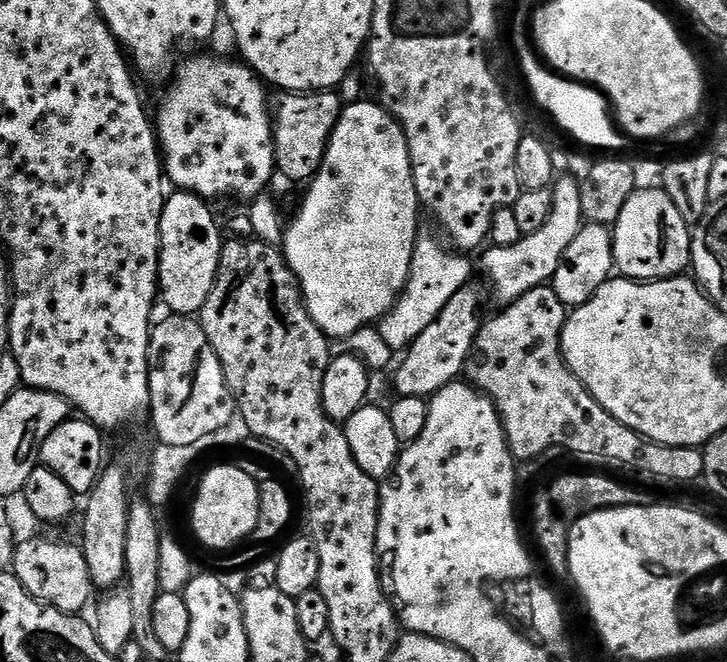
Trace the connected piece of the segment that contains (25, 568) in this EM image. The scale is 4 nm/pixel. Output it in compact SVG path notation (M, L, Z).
M21 539L16 545L10 568L34 599L69 614L83 613L88 599L94 595L84 549L79 543L63 544L60 540Z

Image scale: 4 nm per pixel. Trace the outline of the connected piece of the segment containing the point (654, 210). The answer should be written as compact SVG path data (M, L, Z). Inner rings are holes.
M663 187L643 188L633 192L630 198L626 198L626 206L622 206L622 214L618 214L615 224L611 225L615 271L621 277L641 282L669 280L672 276L687 273L692 263L690 225L682 218L682 214L678 214L678 206L674 206L674 202L670 202Z

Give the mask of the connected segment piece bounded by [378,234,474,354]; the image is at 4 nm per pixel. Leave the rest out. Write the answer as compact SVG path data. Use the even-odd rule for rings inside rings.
M417 235L416 245L414 246L414 258L410 258L410 274L408 275L408 284L402 294L396 299L396 304L391 310L383 316L378 322L380 328L380 340L388 348L393 348L397 354L403 353L411 346L415 340L446 310L446 302L458 294L458 290L469 287L474 272L472 264L467 255L459 251L450 250L449 245L445 243L439 235L424 236Z

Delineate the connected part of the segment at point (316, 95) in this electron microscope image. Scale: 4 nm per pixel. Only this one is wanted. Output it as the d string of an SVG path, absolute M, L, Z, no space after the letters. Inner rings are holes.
M336 90L327 92L280 92L271 101L272 137L276 151L276 171L282 177L303 185L311 181L322 166L324 155L328 149L330 138L334 134L334 126L340 120L342 103L341 93Z

